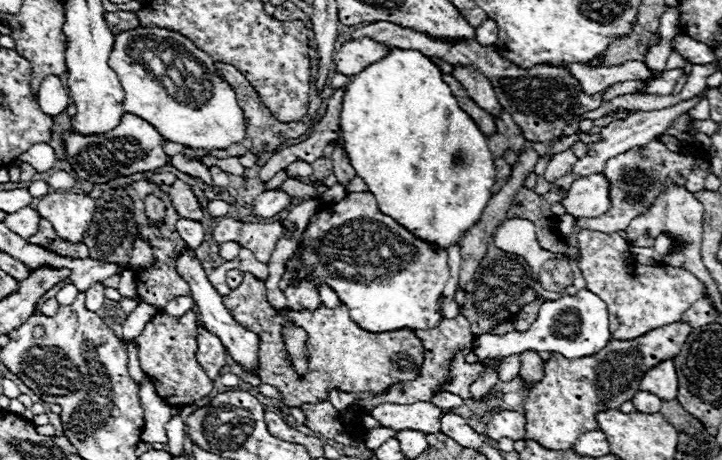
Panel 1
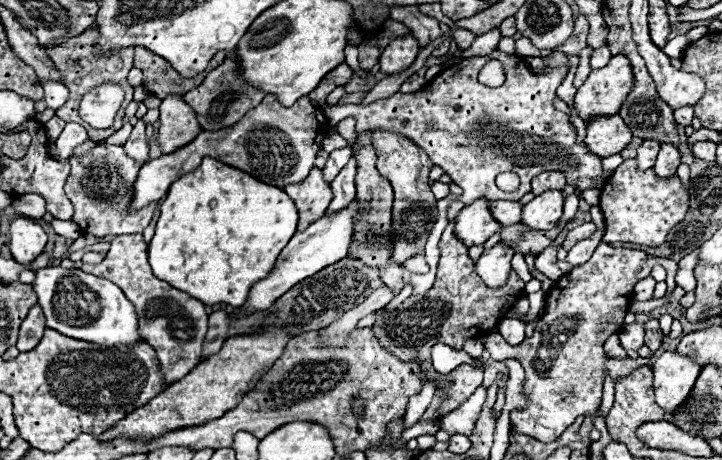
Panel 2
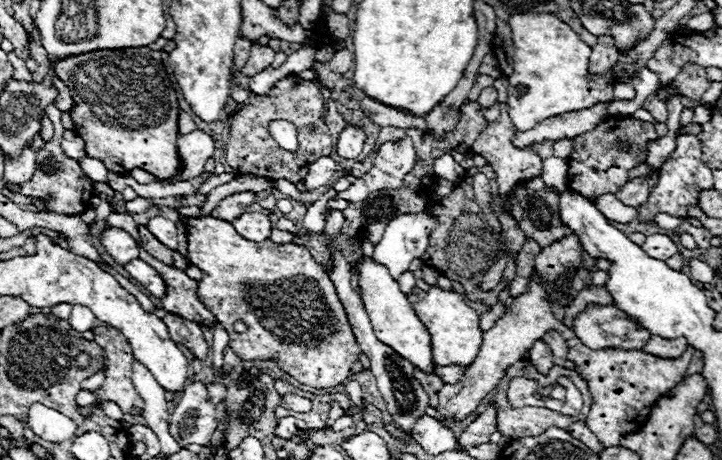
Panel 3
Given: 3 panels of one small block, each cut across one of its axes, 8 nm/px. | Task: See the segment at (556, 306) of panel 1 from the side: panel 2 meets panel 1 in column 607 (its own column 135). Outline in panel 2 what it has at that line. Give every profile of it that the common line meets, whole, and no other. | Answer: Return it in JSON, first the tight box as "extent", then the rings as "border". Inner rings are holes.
{"extent":[34,266,142,346],"border":[[[48,266],[36,272],[34,290],[38,294],[38,304],[44,310],[48,328],[54,328],[64,336],[100,346],[134,346],[142,340],[134,304],[106,278],[98,278],[76,268],[66,270],[62,266]]]}

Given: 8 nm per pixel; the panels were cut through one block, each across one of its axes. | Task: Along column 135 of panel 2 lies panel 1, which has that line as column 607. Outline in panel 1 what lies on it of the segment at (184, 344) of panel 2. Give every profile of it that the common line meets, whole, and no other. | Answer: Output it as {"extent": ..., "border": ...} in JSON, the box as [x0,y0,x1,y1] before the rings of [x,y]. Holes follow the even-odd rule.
{"extent":[576,230,704,340],"border":[[[578,230],[576,244],[580,248],[578,266],[586,280],[586,288],[598,294],[610,310],[610,332],[614,340],[632,340],[650,330],[680,322],[680,316],[704,296],[704,286],[686,270],[674,266],[644,266],[634,258],[624,258],[628,242],[620,234],[594,234]]]}

